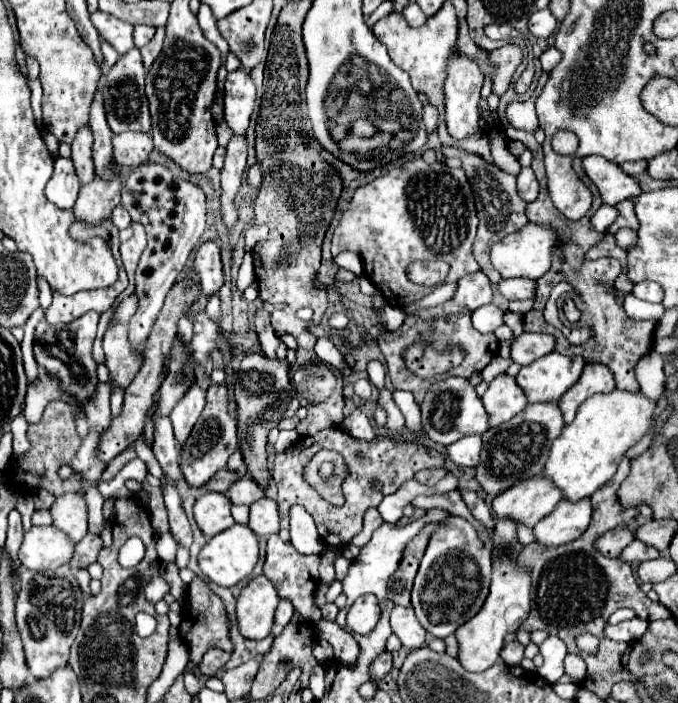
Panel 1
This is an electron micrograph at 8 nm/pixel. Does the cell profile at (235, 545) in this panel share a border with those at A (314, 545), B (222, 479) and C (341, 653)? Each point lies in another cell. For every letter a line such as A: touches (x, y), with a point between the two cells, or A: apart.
A: apart
B: apart
C: apart

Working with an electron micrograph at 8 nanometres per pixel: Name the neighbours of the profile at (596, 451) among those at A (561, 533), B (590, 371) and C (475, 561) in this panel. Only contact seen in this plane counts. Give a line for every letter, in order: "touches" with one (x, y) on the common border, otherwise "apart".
A: touches (577, 500)
B: touches (586, 399)
C: apart

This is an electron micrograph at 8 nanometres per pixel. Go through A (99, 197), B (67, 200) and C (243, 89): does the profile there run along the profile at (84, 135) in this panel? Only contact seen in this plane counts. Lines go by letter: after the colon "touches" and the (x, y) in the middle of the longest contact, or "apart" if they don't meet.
A: touches (89, 180)
B: touches (75, 171)
C: apart

